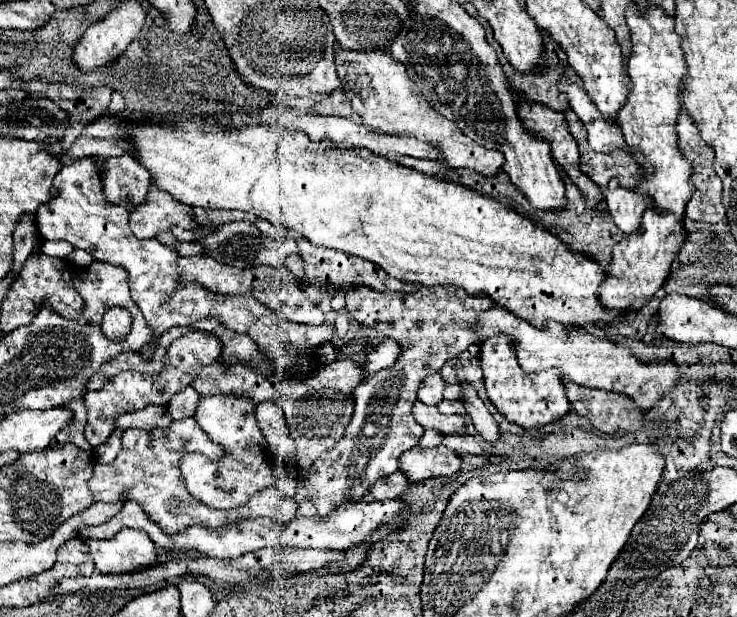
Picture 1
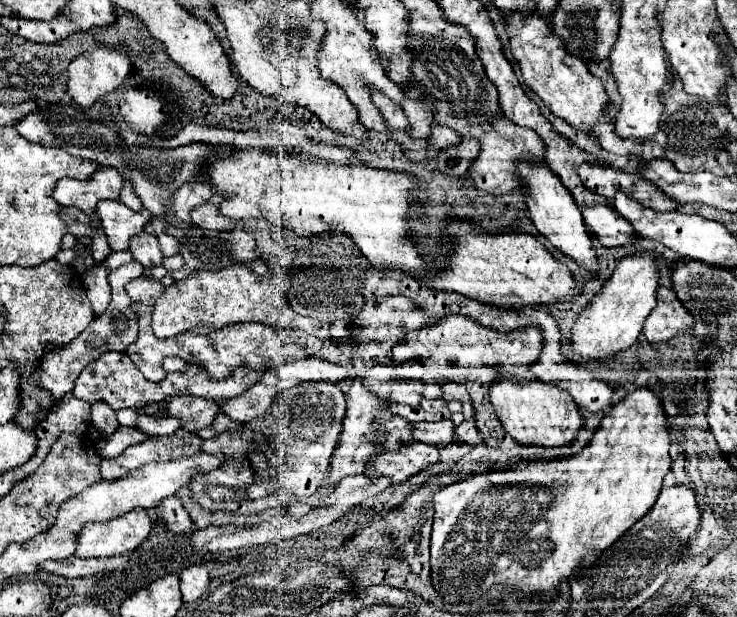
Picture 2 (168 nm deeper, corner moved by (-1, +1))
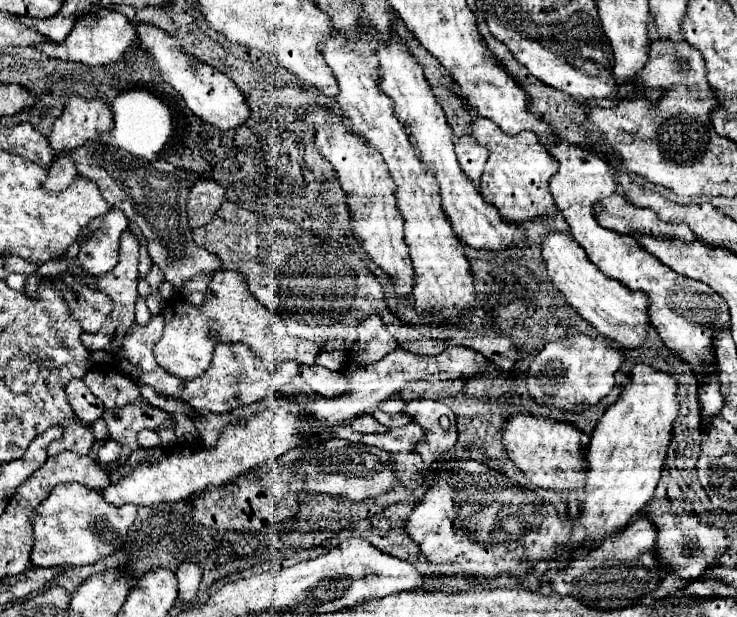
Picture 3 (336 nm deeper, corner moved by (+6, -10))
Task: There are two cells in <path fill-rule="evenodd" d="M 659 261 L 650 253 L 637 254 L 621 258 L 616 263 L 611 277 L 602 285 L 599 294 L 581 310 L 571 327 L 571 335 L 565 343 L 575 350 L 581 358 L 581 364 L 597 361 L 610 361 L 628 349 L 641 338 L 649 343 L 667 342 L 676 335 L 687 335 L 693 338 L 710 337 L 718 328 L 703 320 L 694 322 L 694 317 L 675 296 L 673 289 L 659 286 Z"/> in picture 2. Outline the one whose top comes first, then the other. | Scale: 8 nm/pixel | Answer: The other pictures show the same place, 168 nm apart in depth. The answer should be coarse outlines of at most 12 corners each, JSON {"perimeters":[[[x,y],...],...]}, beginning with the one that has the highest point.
{"perimeters":[[[621,258],[565,343],[581,364],[642,338],[659,261]],[[659,286],[642,338],[710,337],[718,328],[694,317],[673,289]]]}

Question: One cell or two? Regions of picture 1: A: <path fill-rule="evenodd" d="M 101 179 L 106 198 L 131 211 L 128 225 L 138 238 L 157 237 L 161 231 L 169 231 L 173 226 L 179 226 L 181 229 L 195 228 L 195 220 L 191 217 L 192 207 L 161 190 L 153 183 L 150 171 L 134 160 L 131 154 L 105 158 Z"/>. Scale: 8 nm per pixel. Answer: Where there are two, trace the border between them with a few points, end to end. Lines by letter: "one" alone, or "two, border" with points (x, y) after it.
A: two, border (153, 183), (147, 189), (144, 200), (131, 211)

